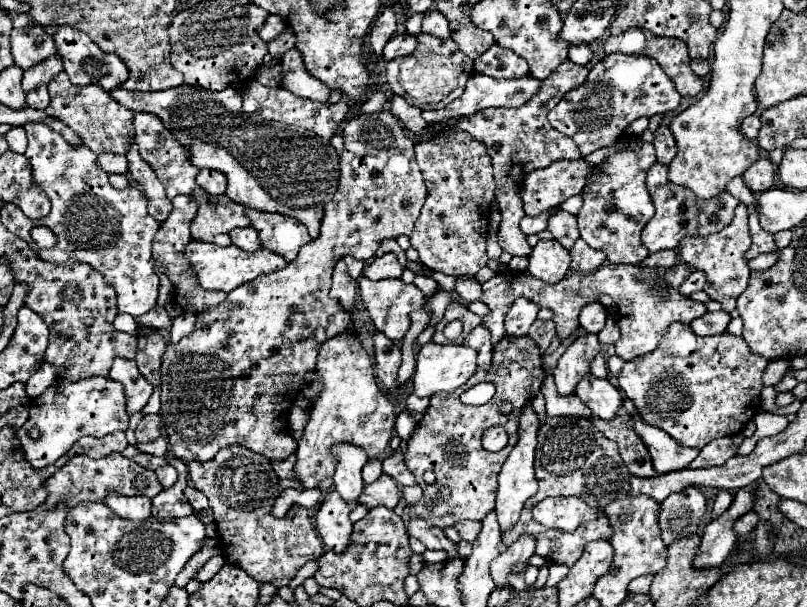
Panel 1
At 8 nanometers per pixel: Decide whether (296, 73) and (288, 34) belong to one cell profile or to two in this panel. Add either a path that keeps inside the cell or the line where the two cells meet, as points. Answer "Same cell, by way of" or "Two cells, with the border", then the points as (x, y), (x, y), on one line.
Two cells, with the border (283, 60), (283, 55), (287, 51), (290, 51), (292, 48), (295, 47)

